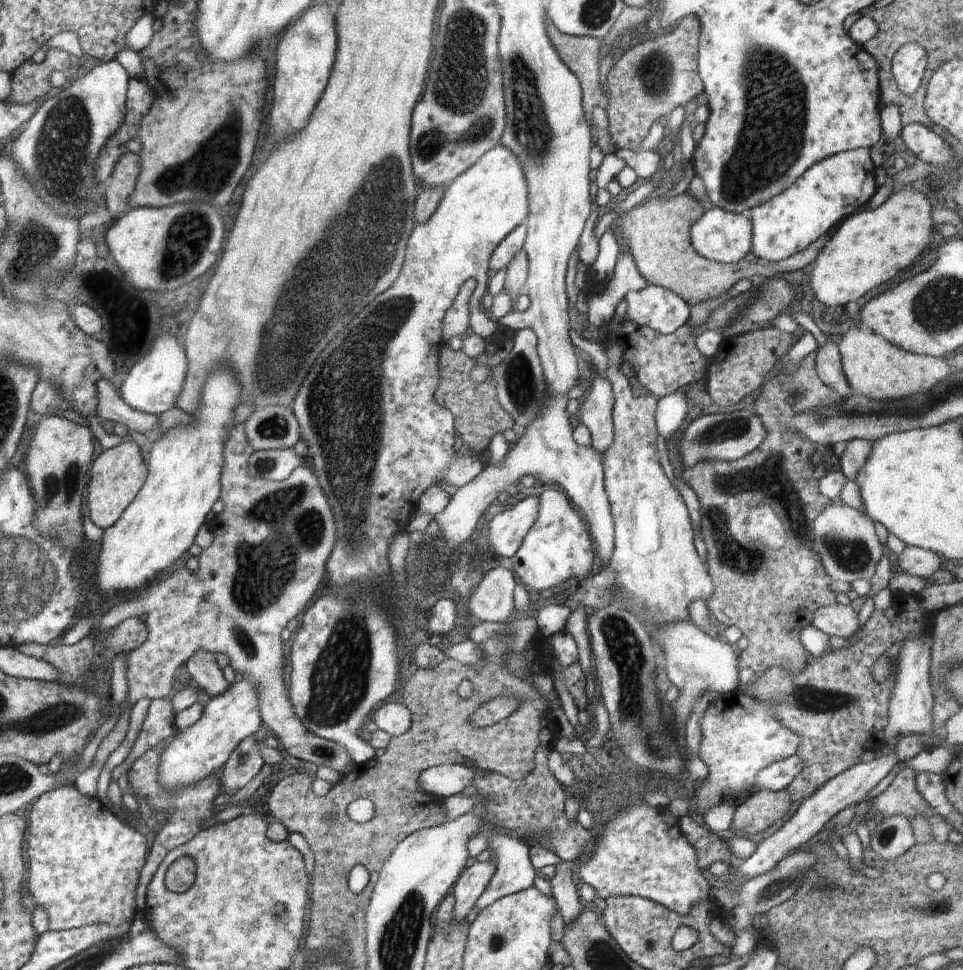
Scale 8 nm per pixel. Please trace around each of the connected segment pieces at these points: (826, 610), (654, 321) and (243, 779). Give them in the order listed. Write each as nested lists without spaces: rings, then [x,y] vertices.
[[[836,603],[834,606],[822,606],[814,612],[812,625],[828,636],[842,636],[848,638],[858,630],[858,613],[852,608],[852,605],[840,606]]]
[[[644,284],[643,287],[628,291],[625,295],[628,320],[638,326],[652,328],[667,335],[689,322],[689,306],[672,290]]]
[[[257,734],[248,736],[232,750],[222,768],[220,780],[223,792],[238,790],[260,774],[265,762],[262,754],[258,752],[258,741]]]

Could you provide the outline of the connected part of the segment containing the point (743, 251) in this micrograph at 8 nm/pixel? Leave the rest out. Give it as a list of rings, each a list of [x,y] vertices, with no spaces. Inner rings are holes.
[[[711,206],[704,211],[702,218],[696,224],[692,224],[690,238],[692,246],[700,256],[716,262],[732,264],[740,262],[750,252],[752,224],[747,214],[728,212]]]

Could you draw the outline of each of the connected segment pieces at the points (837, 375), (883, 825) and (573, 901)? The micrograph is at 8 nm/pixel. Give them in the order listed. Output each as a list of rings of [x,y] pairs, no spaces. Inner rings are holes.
[[[830,334],[826,344],[818,347],[816,350],[815,369],[819,379],[832,390],[841,396],[841,398],[850,398],[853,390],[846,380],[842,370],[841,356],[837,347],[837,337]]]
[[[890,816],[877,820],[870,847],[882,860],[894,862],[916,843],[911,821],[904,816]]]
[[[565,861],[556,865],[556,873],[550,880],[552,887],[552,898],[555,900],[558,912],[564,920],[564,924],[572,924],[576,918],[581,916],[582,905],[577,890],[577,877],[575,869],[570,869],[570,865]]]

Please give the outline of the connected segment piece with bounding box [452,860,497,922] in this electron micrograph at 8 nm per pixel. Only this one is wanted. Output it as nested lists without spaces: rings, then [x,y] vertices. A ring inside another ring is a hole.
[[[476,861],[468,864],[467,867],[460,873],[458,880],[454,883],[455,898],[454,903],[454,918],[458,922],[462,922],[482,893],[488,888],[488,883],[494,876],[497,869],[494,861]]]

